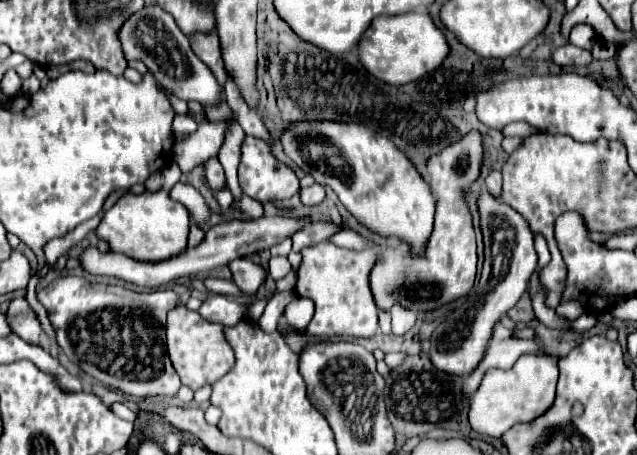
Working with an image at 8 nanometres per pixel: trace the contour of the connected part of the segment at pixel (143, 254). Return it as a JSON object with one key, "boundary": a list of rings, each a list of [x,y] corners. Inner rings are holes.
{"boundary":[[[162,188],[154,194],[124,194],[122,198],[118,198],[118,202],[104,214],[102,222],[96,228],[96,234],[98,238],[104,238],[110,244],[112,252],[132,256],[134,260],[162,262],[186,250],[188,230],[190,212],[184,204],[170,198],[168,188]]]}

